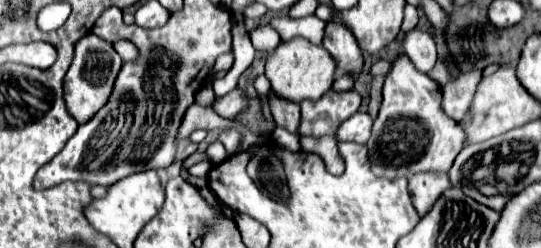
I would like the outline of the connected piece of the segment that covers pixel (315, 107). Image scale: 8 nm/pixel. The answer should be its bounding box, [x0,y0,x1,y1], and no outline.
[300,90,360,136]

